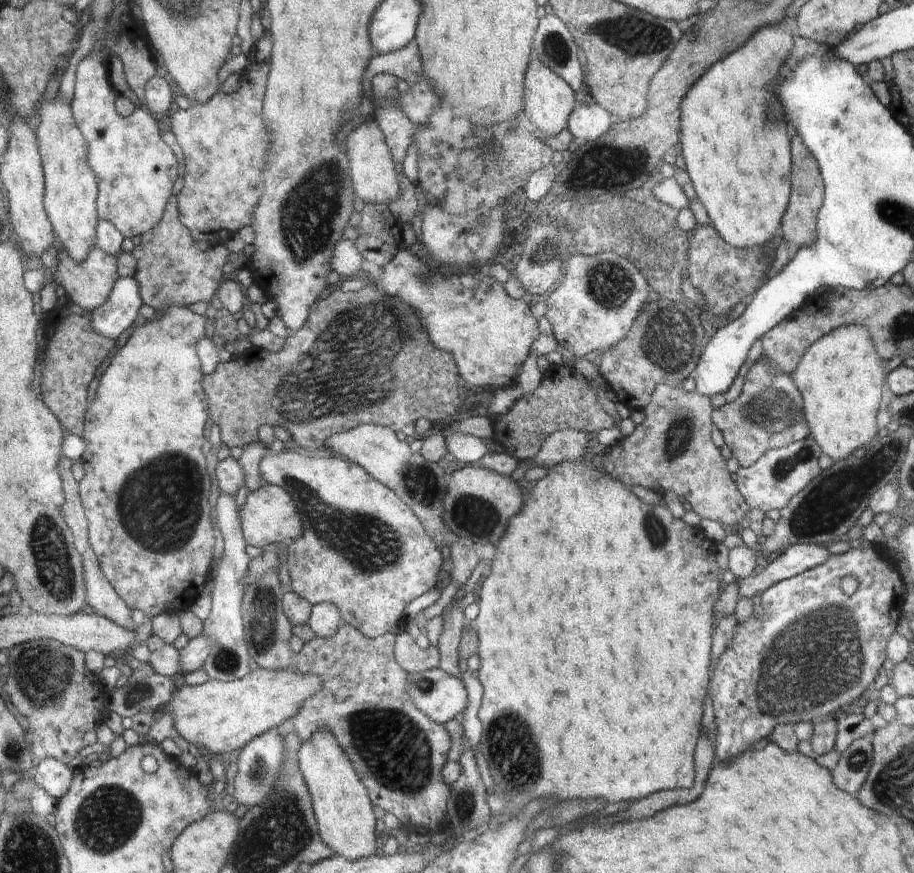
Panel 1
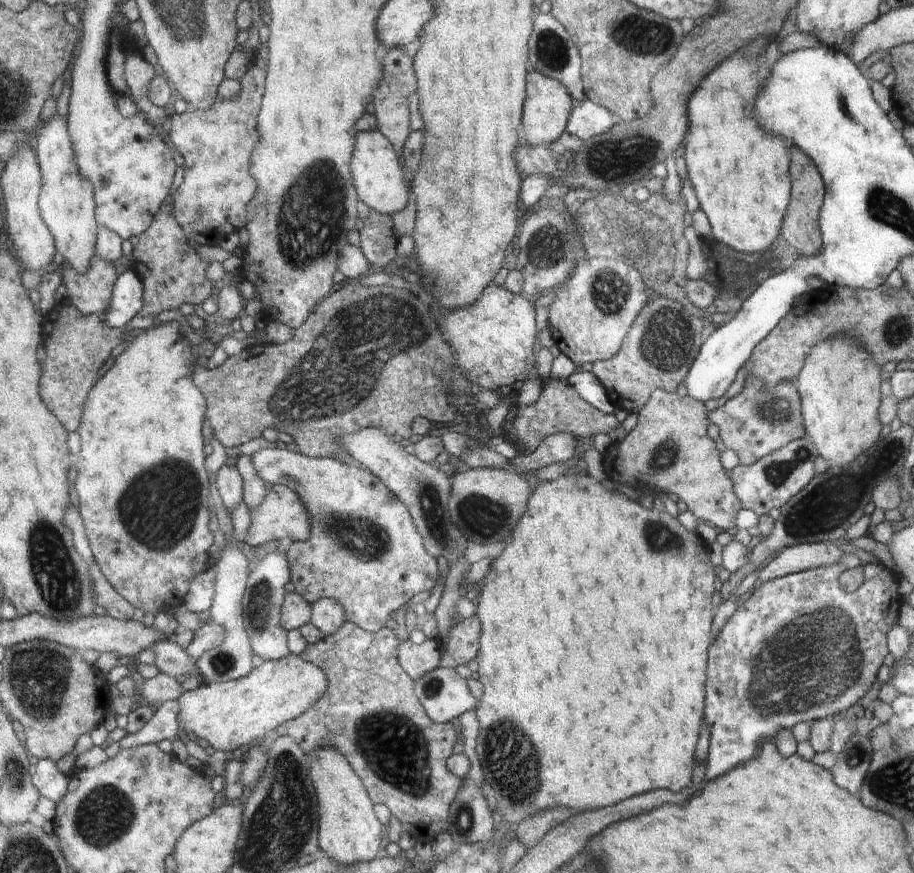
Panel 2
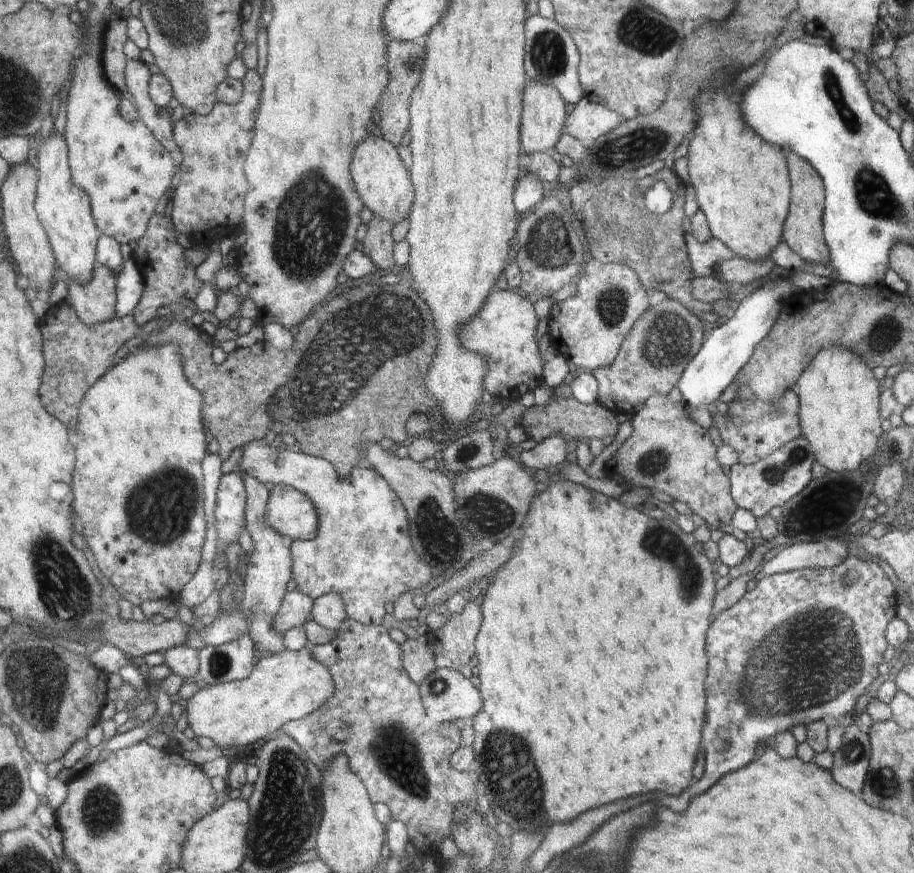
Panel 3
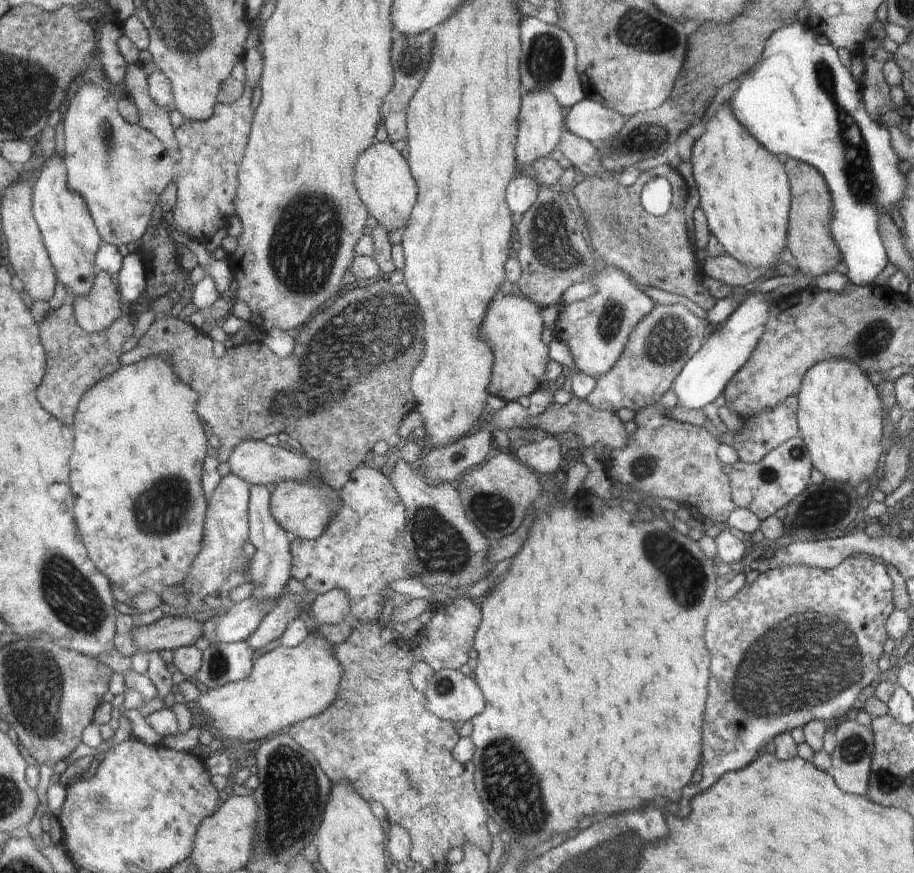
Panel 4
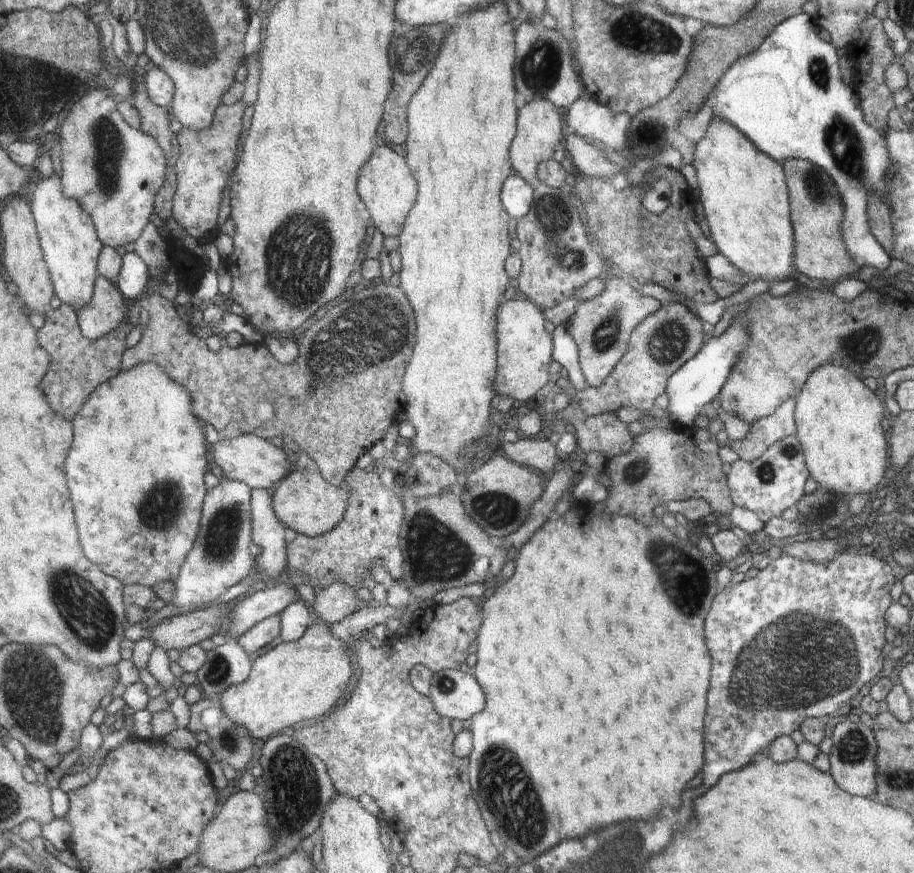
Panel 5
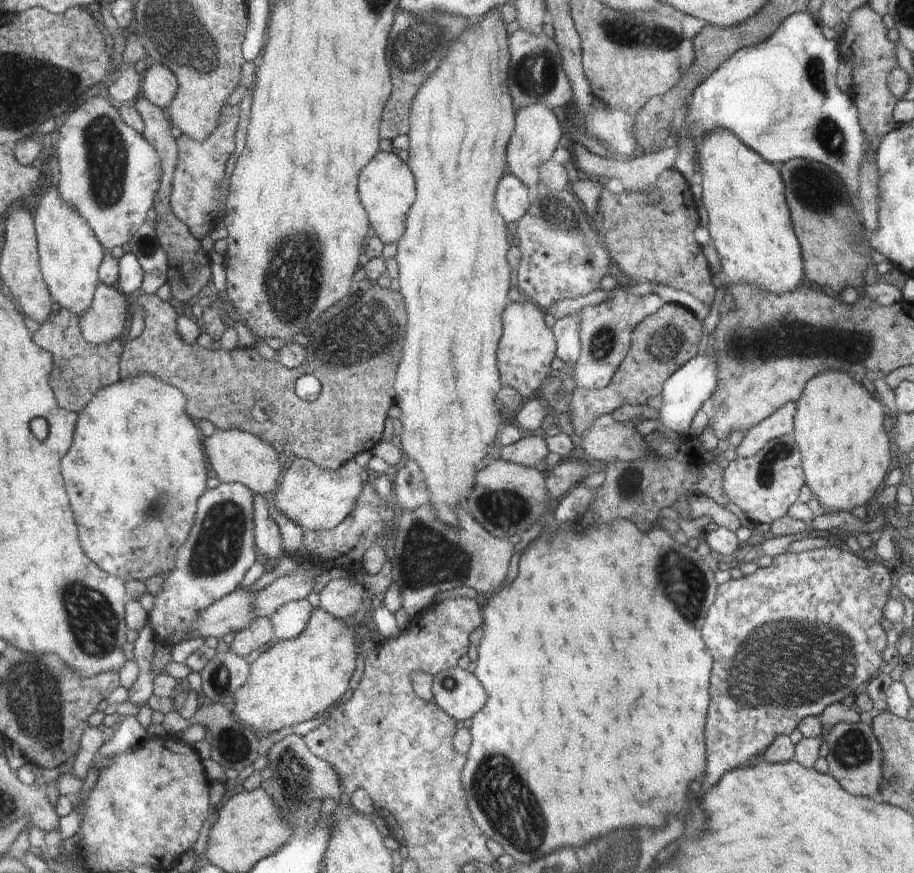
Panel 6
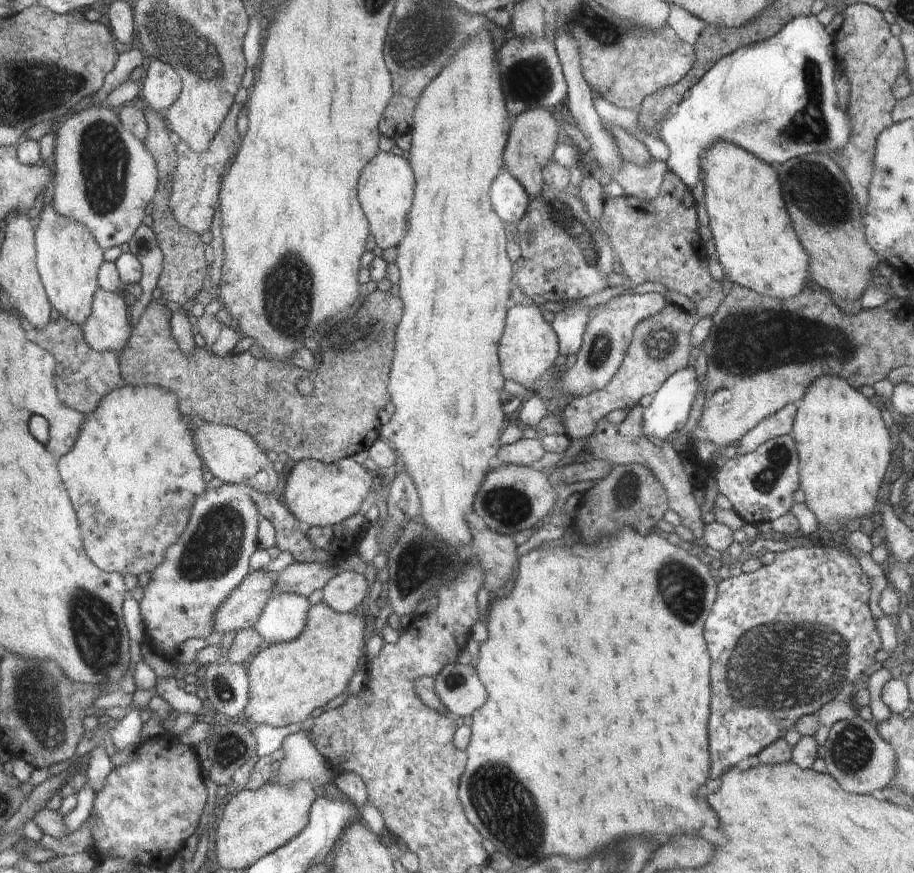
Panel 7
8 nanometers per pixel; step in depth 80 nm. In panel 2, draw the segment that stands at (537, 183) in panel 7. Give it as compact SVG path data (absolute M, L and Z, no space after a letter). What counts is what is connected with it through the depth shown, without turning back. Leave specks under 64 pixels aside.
M530 70L526 84L526 104L524 105L523 138L528 146L549 145L558 140L564 132L566 120L571 116L572 94L555 78L540 71Z

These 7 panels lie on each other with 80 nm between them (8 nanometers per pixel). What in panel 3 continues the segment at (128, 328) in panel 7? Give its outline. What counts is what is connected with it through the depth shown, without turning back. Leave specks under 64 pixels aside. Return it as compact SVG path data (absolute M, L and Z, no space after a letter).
M96 262L93 280L88 285L80 285L72 277L66 276L65 281L68 286L68 302L74 307L75 313L88 325L96 325L102 321L112 320L115 316L115 306L119 300L119 270L110 270L109 266L104 266Z

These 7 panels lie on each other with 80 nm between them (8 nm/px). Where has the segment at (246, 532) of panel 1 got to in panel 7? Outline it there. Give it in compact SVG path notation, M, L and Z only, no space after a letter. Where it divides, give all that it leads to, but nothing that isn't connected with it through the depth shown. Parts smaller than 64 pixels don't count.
M344 458L343 461L325 463L316 459L298 460L284 486L284 491L279 494L285 507L305 526L305 527L331 527L338 522L344 522L346 518L354 516L362 504L362 500L368 494L370 488L370 474L352 458Z

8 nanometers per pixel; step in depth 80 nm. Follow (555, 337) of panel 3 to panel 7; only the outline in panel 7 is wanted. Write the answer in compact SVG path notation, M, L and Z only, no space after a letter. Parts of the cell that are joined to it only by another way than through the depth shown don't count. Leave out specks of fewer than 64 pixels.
M645 293L620 295L603 305L596 305L595 309L591 310L591 317L575 364L567 372L563 370L564 374L553 381L560 386L563 396L570 392L571 398L579 397L606 388L627 355L635 326L645 318L664 310L664 304L666 302L661 294Z

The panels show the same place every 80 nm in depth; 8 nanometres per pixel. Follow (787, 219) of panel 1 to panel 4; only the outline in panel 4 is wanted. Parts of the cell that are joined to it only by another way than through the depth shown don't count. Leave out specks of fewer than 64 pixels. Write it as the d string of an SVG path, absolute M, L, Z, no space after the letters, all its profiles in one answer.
M787 157L784 158L784 164L786 164L786 174L790 174L790 190L792 192L791 205L789 206L787 247L800 265L798 271L810 273L814 276L830 273L839 262L842 262L842 260L840 249L834 244L831 234L829 233L829 218L831 217L832 203L828 185L822 174L820 174L816 168L805 162Z

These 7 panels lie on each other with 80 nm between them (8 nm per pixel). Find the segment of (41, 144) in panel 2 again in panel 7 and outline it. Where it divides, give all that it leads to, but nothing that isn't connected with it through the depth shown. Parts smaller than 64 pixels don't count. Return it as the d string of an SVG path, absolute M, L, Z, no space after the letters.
M52 202L41 208L38 223L34 227L37 271L52 306L60 315L82 328L91 316L94 296L100 288L98 272L105 261L102 260L102 247L85 224L61 215Z

